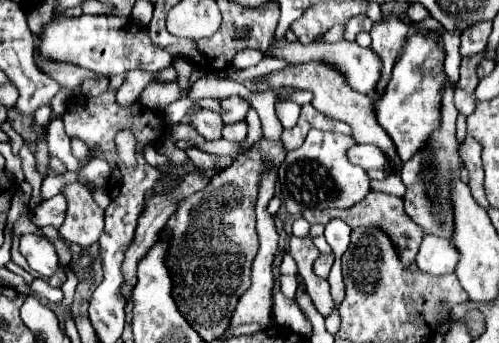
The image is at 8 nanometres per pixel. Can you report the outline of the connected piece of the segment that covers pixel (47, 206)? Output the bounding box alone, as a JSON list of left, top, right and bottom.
[31,194,67,228]

